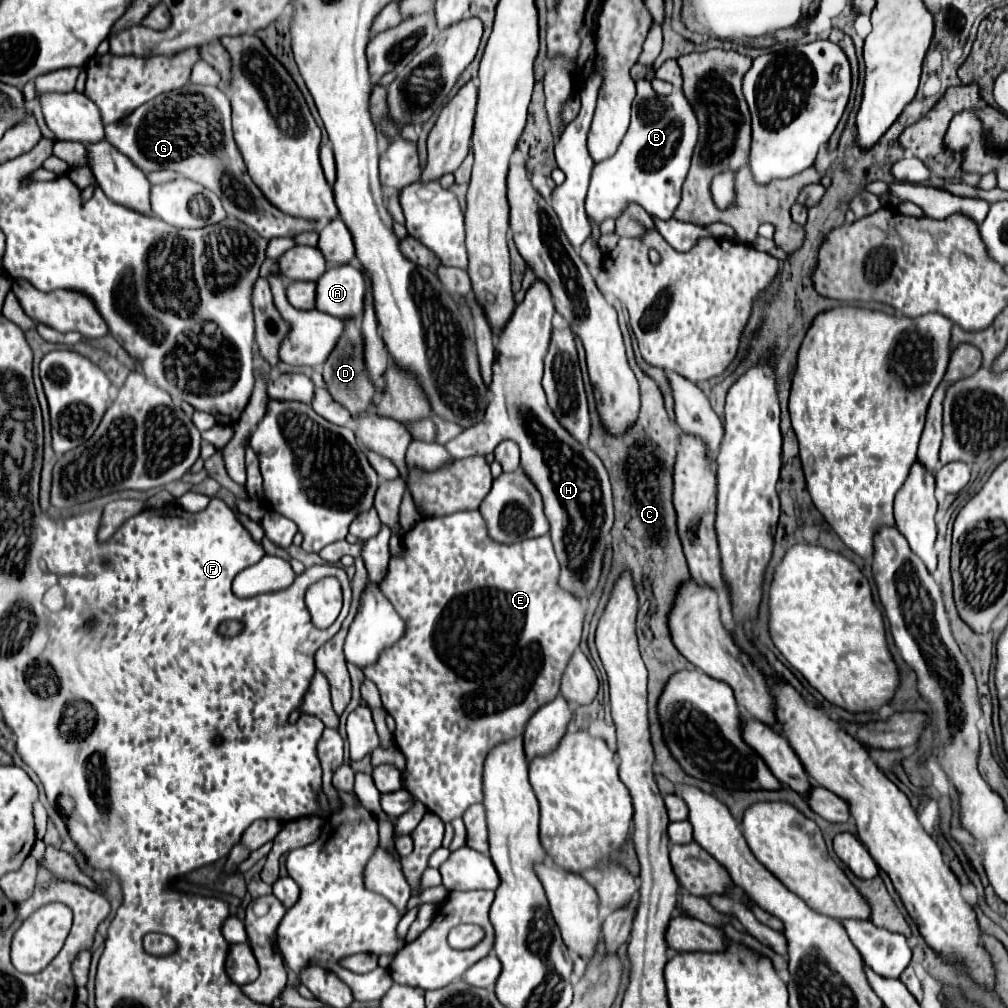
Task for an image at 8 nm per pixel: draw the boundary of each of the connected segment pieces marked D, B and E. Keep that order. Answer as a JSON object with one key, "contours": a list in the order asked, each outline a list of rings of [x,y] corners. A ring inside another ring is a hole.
{"contours":[[[[344,320],[344,332],[338,338],[334,350],[330,352],[330,356],[326,358],[326,362],[322,364],[322,376],[324,376],[324,384],[326,390],[332,394],[332,398],[342,404],[352,418],[356,418],[362,412],[370,410],[370,404],[374,400],[374,384],[368,376],[366,370],[366,362],[364,362],[364,336],[360,332],[360,324],[358,320]]],[[[638,80],[636,82],[636,98],[632,104],[632,122],[622,138],[618,150],[614,156],[608,160],[600,162],[592,170],[592,186],[588,188],[588,198],[586,198],[586,214],[600,224],[604,218],[618,218],[618,212],[626,208],[630,202],[640,202],[640,206],[648,212],[654,214],[662,220],[670,220],[672,212],[678,206],[680,200],[680,188],[686,178],[686,172],[690,168],[690,158],[694,152],[694,146],[698,142],[698,118],[690,102],[686,100],[682,90],[674,90],[670,96],[660,96],[652,90],[648,80]]],[[[472,510],[472,512],[456,512],[450,516],[442,516],[442,518],[424,518],[404,536],[402,542],[404,542],[402,556],[396,556],[390,560],[388,576],[380,584],[380,588],[386,594],[386,598],[392,602],[392,606],[396,608],[398,616],[404,620],[406,632],[402,634],[402,638],[396,644],[388,646],[380,652],[374,666],[364,668],[366,670],[364,676],[368,676],[370,680],[374,680],[378,684],[386,712],[396,720],[394,740],[406,758],[404,780],[406,780],[408,792],[412,796],[416,796],[422,804],[426,804],[426,808],[432,814],[440,816],[442,822],[450,822],[454,818],[460,818],[468,806],[484,800],[482,770],[484,770],[484,760],[486,760],[488,752],[502,742],[508,742],[516,736],[522,736],[524,726],[530,720],[530,716],[538,708],[542,708],[544,704],[548,704],[550,700],[554,700],[560,694],[560,678],[562,678],[574,650],[580,644],[582,622],[584,622],[586,610],[576,596],[562,592],[562,588],[558,588],[558,584],[556,584],[560,568],[558,568],[558,560],[554,556],[550,536],[530,538],[530,540],[522,540],[518,544],[508,544],[508,546],[498,544],[498,542],[490,540],[480,512]]]]}

